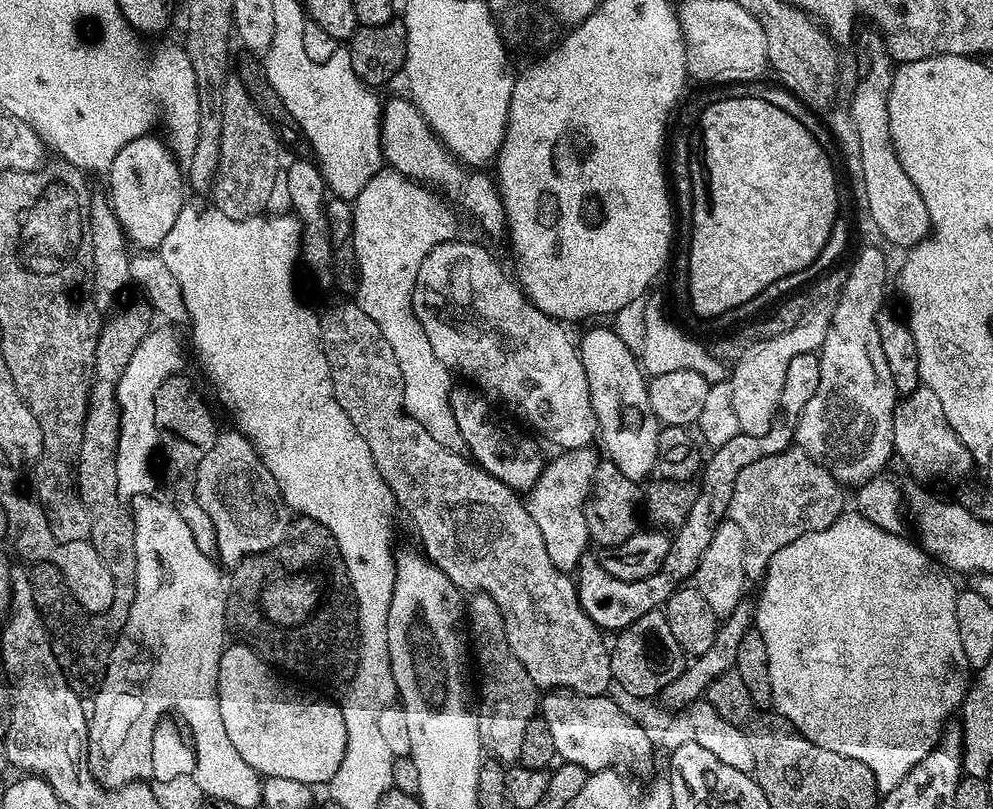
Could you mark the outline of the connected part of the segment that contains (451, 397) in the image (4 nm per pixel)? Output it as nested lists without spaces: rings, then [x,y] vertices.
[[[453,387],[448,394],[448,405],[458,424],[458,434],[467,455],[480,467],[485,468],[494,478],[498,478],[517,494],[527,494],[544,470],[546,456],[531,440],[531,435],[523,436],[520,432],[508,432],[508,428],[492,413],[489,401],[475,387]]]

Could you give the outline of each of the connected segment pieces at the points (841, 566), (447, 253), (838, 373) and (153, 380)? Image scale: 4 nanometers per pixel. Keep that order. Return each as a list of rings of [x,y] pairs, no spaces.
[[[846,510],[834,523],[826,526],[826,530],[814,530],[802,534],[802,538],[794,538],[794,542],[790,542],[790,546],[782,546],[782,550],[778,550],[778,554],[774,554],[774,558],[770,558],[770,566],[768,572],[764,576],[760,588],[760,601],[754,604],[754,628],[762,634],[762,642],[766,642],[766,658],[770,658],[770,686],[772,687],[772,702],[775,711],[781,716],[785,716],[798,729],[800,735],[807,736],[808,740],[818,746],[822,746],[822,750],[832,750],[834,754],[840,754],[845,758],[857,759],[870,770],[870,774],[874,774],[874,782],[881,793],[894,790],[894,786],[898,786],[898,782],[902,782],[902,778],[906,778],[906,774],[910,774],[910,770],[914,770],[914,766],[918,766],[918,762],[922,762],[922,758],[926,758],[926,754],[930,754],[936,748],[936,743],[940,741],[940,736],[944,732],[946,725],[953,719],[952,716],[956,712],[956,707],[964,700],[964,695],[968,692],[968,675],[970,669],[966,662],[966,651],[962,650],[962,639],[958,632],[958,620],[955,618],[955,600],[958,593],[957,586],[952,585],[953,577],[947,571],[942,570],[940,564],[925,552],[919,543],[911,544],[908,540],[903,540],[903,535],[895,532],[887,532],[882,530],[882,526],[874,526],[874,522],[870,522],[866,517],[860,515],[859,511]]]
[[[463,238],[435,244],[430,250],[430,254],[426,254],[426,258],[422,258],[422,266],[416,275],[416,287],[419,292],[412,298],[414,314],[418,318],[418,322],[422,322],[422,330],[426,330],[426,338],[430,338],[430,350],[434,350],[436,357],[455,375],[457,372],[458,375],[465,376],[468,379],[465,381],[471,382],[477,389],[487,393],[489,397],[497,396],[510,411],[517,412],[522,419],[528,420],[529,426],[533,428],[531,431],[533,433],[541,432],[550,443],[557,444],[557,449],[587,448],[597,439],[598,429],[596,415],[590,402],[590,386],[586,382],[586,370],[582,370],[579,347],[574,340],[568,337],[568,332],[564,329],[567,327],[561,321],[550,318],[546,314],[542,314],[542,310],[535,308],[524,295],[519,283],[509,273],[508,276],[504,273],[503,266],[480,244],[467,244]]]
[[[864,248],[852,260],[852,265],[846,268],[844,284],[841,286],[841,294],[838,298],[837,308],[834,310],[832,321],[829,324],[829,330],[824,339],[824,345],[820,347],[820,381],[818,382],[818,390],[814,390],[810,402],[806,402],[806,406],[800,411],[800,416],[796,419],[796,435],[795,443],[802,450],[806,450],[806,454],[810,454],[810,458],[814,458],[814,462],[818,462],[824,467],[841,486],[859,486],[865,484],[868,480],[877,479],[881,475],[880,472],[888,464],[888,459],[893,459],[894,449],[892,447],[892,412],[896,409],[896,401],[898,393],[894,386],[894,378],[890,378],[890,366],[886,366],[886,354],[882,354],[882,338],[878,338],[878,326],[876,325],[876,316],[885,307],[884,304],[884,287],[888,284],[888,260],[884,257],[884,252],[880,248]]]
[[[166,329],[149,331],[133,352],[121,380],[117,384],[117,405],[120,408],[120,437],[117,440],[116,468],[117,492],[124,498],[135,498],[151,493],[152,452],[157,451],[160,431],[156,428],[154,394],[158,386],[171,376],[181,375],[184,364],[184,348],[176,336]]]

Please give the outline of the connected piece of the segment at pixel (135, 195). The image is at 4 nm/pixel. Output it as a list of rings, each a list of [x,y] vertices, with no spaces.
[[[156,134],[134,138],[118,150],[106,173],[116,221],[125,237],[140,250],[159,249],[162,238],[166,238],[170,226],[174,226],[174,218],[178,218],[178,210],[182,210],[186,202],[185,173],[171,147],[161,137],[160,140]]]

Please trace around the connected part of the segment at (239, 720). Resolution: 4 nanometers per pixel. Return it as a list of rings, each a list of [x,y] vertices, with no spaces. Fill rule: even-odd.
[[[229,643],[218,662],[216,683],[222,726],[230,734],[230,742],[234,742],[234,750],[261,777],[294,778],[294,782],[309,786],[327,785],[338,774],[342,754],[346,754],[342,710],[335,699],[311,696],[283,678],[253,648]]]

